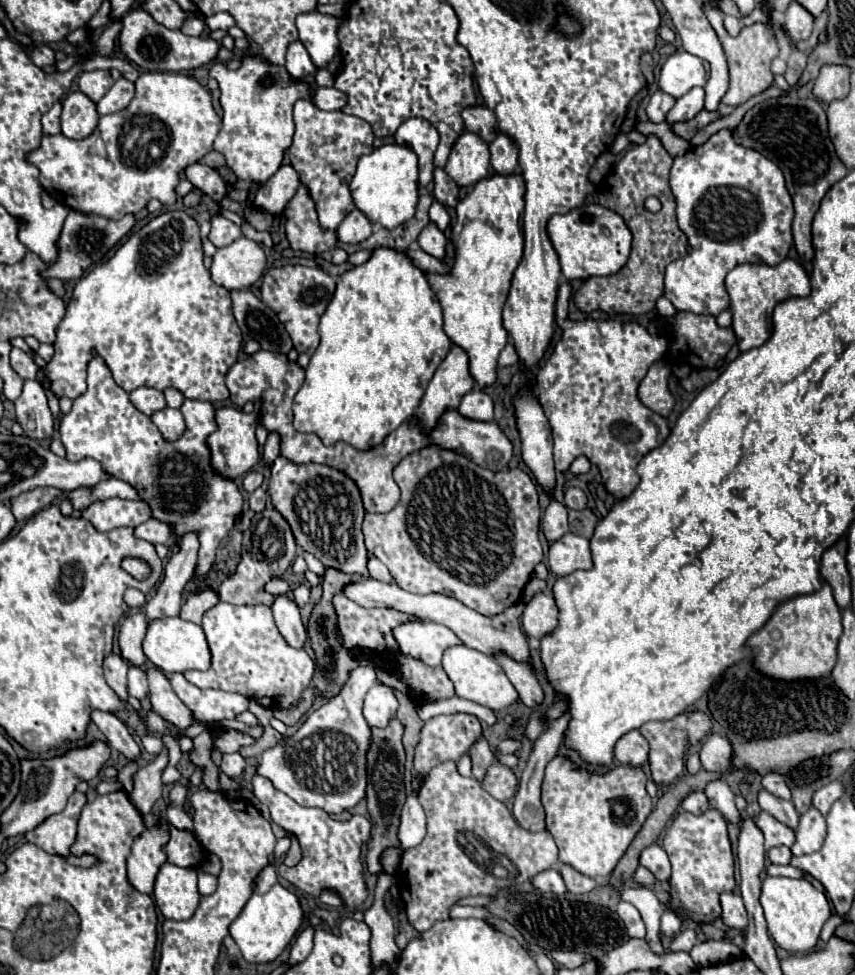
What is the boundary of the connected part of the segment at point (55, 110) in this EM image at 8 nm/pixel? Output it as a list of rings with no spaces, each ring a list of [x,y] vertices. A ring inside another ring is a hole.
[[[55,103],[45,115],[43,115],[43,135],[59,135],[59,115],[61,115],[61,103]]]

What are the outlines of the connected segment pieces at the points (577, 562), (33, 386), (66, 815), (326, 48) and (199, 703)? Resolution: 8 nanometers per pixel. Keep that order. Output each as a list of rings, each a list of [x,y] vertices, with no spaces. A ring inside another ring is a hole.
[[[567,533],[549,547],[549,569],[559,575],[571,575],[573,571],[593,569],[591,547],[585,537]]]
[[[25,381],[23,393],[15,401],[17,421],[25,435],[37,441],[49,441],[53,435],[53,417],[47,405],[47,395],[37,381]]]
[[[75,791],[69,797],[69,803],[61,813],[55,813],[51,817],[47,817],[47,821],[43,821],[43,825],[37,825],[33,831],[29,831],[25,835],[25,839],[29,843],[35,843],[37,847],[45,849],[47,853],[71,857],[69,847],[75,841],[77,819],[79,819],[79,813],[81,813],[85,803],[87,803],[85,795]]]
[[[319,11],[301,13],[297,17],[299,41],[305,45],[317,67],[325,67],[339,51],[337,31],[341,23],[343,23],[341,17],[325,15]]]
[[[173,673],[169,677],[173,691],[185,705],[193,711],[197,721],[219,721],[233,719],[239,711],[245,711],[249,699],[239,693],[227,693],[217,689],[199,689],[191,685],[181,673]]]

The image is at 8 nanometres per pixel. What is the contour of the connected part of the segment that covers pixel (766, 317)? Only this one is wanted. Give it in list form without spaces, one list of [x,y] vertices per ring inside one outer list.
[[[785,259],[775,267],[749,265],[749,263],[739,265],[727,273],[725,287],[731,297],[731,313],[733,313],[731,327],[735,331],[741,353],[745,353],[753,347],[761,347],[771,337],[771,331],[773,331],[771,315],[779,303],[783,303],[791,297],[807,297],[811,291],[805,269],[799,263],[795,263],[793,259]]]

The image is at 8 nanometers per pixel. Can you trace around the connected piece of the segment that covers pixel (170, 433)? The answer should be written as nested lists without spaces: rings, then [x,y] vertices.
[[[165,407],[163,411],[157,411],[151,421],[159,427],[161,435],[167,439],[167,441],[177,441],[183,433],[185,433],[185,419],[181,415],[179,409],[171,409],[171,407]]]

